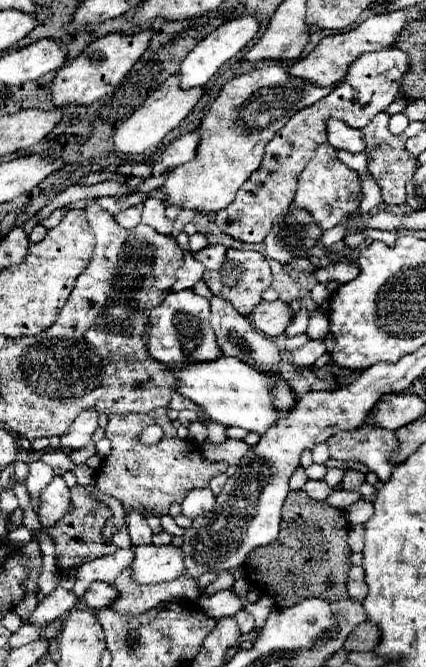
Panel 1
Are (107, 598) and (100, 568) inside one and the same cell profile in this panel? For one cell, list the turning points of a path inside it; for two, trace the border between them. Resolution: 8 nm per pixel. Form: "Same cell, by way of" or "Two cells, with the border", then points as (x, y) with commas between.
Two cells, with the border (83, 598), (83, 596), (86, 594), (86, 591), (90, 588), (90, 585), (94, 581), (102, 580), (106, 583), (113, 584)

